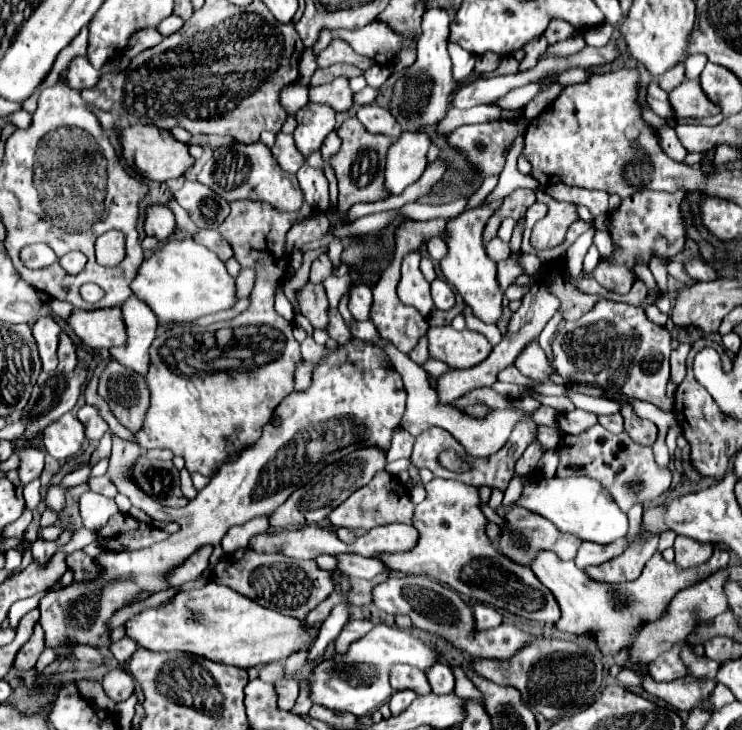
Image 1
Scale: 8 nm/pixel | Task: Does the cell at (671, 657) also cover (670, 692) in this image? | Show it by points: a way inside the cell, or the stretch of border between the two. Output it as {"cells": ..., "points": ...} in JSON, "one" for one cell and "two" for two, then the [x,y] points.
{"cells":"two","points":[[648,673],[650,674],[650,677],[654,679],[654,681],[662,683],[672,682],[676,679],[687,677],[689,674]]}

